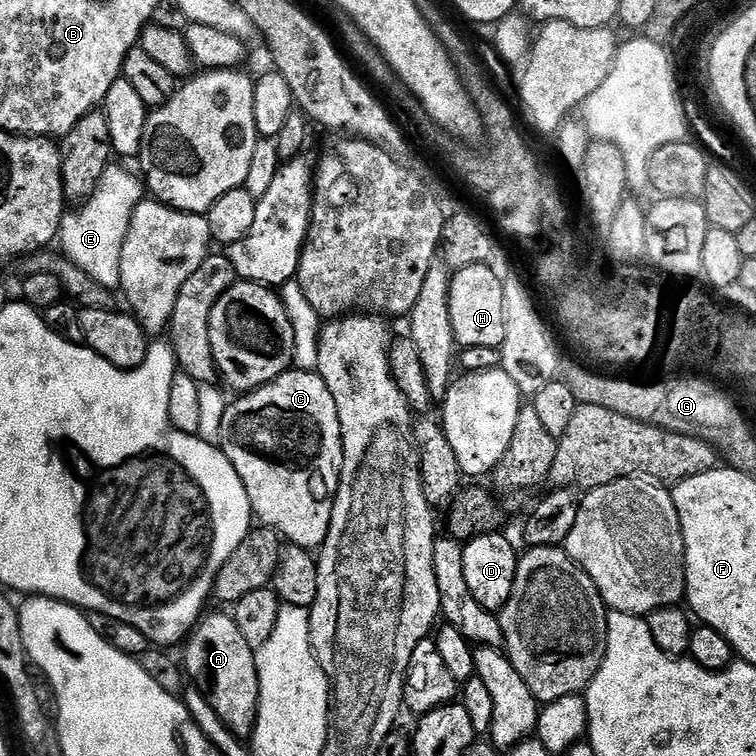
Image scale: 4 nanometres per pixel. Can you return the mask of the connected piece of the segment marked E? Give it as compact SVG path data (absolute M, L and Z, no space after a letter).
M109 166L94 194L89 200L79 205L80 212L65 215L60 224L58 244L61 244L63 255L74 261L80 269L98 286L109 290L120 287L120 259L122 246L126 242L126 234L130 230L130 222L134 210L145 199L146 188L141 177L124 168Z

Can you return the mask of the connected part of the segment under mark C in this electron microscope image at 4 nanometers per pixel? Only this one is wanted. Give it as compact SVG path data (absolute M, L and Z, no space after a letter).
M289 370L283 372L277 380L270 381L266 386L243 393L239 398L233 399L227 405L222 417L219 449L226 454L226 458L234 466L234 470L238 470L238 478L242 478L242 486L246 486L246 494L250 498L252 515L263 527L272 528L288 544L297 544L300 548L316 550L323 545L326 534L330 530L332 501L335 500L336 491L340 485L340 467L344 461L344 451L342 450L342 430L338 418L338 406L334 406L334 394L330 394L330 390L323 378L320 377L319 372L315 370Z

